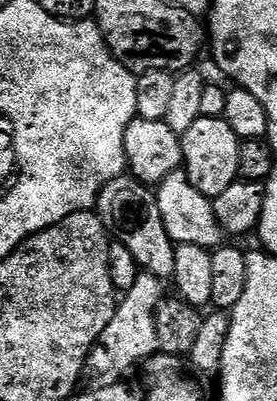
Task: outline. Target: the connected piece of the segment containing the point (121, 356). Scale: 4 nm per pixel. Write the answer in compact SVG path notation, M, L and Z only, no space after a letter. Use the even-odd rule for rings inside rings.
M141 272L129 290L124 291L118 301L115 316L111 316L111 324L103 328L99 340L91 348L87 363L88 373L98 374L101 380L117 380L120 374L136 367L155 353L157 348L157 332L155 316L163 301L161 294L162 279L148 272Z

